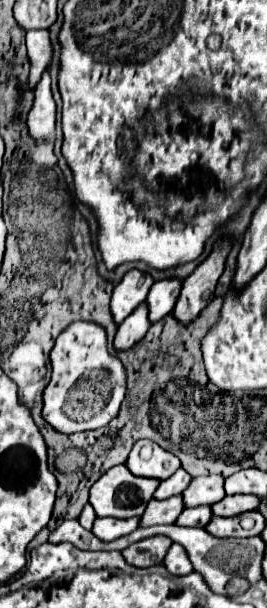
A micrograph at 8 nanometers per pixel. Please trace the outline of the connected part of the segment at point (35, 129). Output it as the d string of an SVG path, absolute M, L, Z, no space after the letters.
M43 72L43 78L35 90L33 108L27 114L27 130L35 142L51 140L55 136L55 102L51 96L51 78L47 72Z

